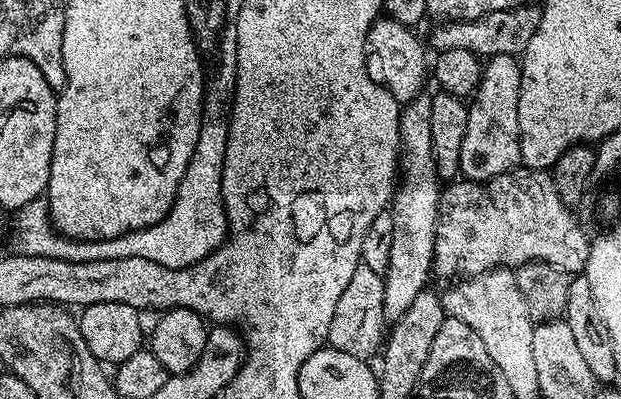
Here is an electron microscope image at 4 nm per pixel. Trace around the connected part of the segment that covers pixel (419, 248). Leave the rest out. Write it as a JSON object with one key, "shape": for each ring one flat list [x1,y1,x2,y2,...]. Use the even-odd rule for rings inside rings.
{"shape":[[423,92,401,107,400,181,394,191,394,201,388,209,392,216,392,249,384,275,384,316,393,324,408,312,412,300,427,289,434,268,434,241,438,223,440,179,432,156,432,97]]}

